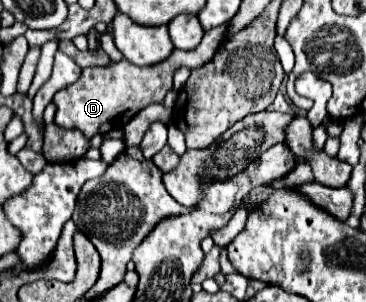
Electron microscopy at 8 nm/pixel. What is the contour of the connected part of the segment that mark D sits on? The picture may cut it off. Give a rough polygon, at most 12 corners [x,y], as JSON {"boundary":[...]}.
{"boundary":[[224,28],[154,66],[84,68],[54,122],[86,138],[162,104],[178,68],[212,60]]}

